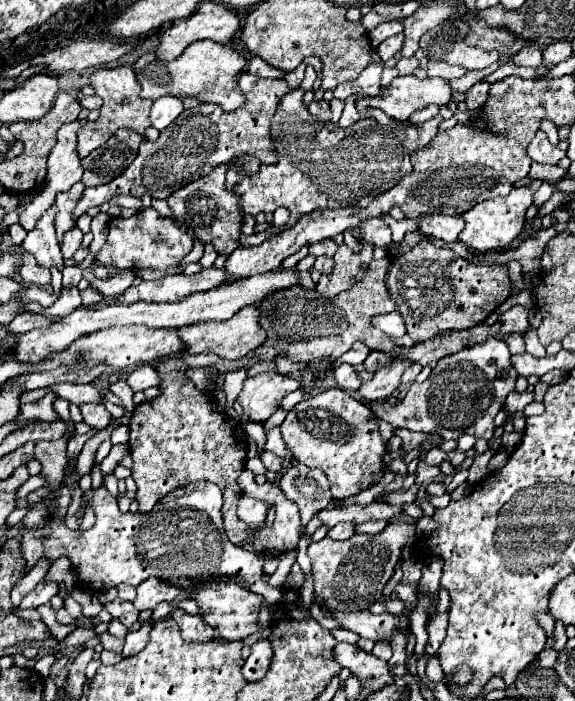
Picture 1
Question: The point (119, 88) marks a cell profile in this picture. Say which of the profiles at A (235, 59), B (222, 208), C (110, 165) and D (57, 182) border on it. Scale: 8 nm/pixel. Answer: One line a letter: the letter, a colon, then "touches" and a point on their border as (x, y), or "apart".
A: touches (140, 91)
B: apart
C: touches (111, 136)
D: touches (76, 140)

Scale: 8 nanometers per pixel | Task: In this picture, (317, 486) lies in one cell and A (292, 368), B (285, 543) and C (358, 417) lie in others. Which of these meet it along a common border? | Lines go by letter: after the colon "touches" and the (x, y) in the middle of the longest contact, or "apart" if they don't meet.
A: apart
B: touches (292, 502)
C: touches (324, 474)

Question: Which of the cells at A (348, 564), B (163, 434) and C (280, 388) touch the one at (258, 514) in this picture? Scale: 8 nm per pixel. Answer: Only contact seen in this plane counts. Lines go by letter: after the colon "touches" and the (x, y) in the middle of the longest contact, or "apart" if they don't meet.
A: apart
B: touches (240, 518)
C: apart

